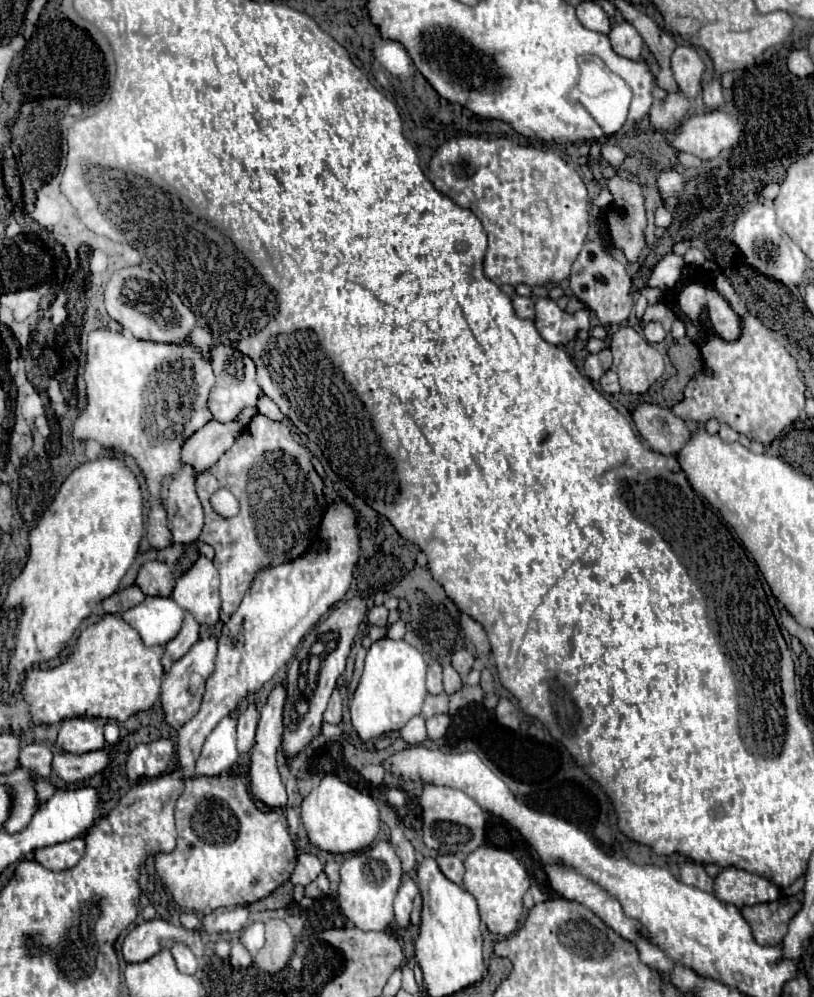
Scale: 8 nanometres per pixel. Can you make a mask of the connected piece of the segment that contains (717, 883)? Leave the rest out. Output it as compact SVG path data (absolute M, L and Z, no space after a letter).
M730 866L720 870L720 874L714 878L714 894L720 902L742 908L778 900L780 892L770 880Z

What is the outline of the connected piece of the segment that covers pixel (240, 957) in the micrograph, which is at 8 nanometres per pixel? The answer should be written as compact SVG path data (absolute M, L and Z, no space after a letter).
M236 940L234 944L232 944L232 952L230 952L230 962L232 962L232 966L234 968L248 968L250 964L252 964L252 956L246 952L246 948L242 946L242 942L240 940Z

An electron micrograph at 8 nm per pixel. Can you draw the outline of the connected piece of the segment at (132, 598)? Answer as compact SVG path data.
M130 586L130 588L126 588L126 590L122 590L122 592L112 594L110 598L106 598L106 600L102 602L102 608L104 608L104 612L108 612L108 614L120 616L124 610L140 604L144 598L146 598L146 596L144 596L144 592L142 592L138 586Z

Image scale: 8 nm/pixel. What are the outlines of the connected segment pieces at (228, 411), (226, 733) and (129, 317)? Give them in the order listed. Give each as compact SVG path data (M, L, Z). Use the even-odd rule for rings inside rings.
M218 344L218 346L214 346L214 352L212 352L212 370L216 374L216 384L210 390L206 408L212 412L214 420L232 422L238 416L238 412L242 412L242 408L256 406L258 394L262 390L256 384L256 368L248 356L244 356L242 352L230 348L230 346Z
M226 716L218 722L218 726L208 734L200 758L196 762L196 776L218 776L220 772L228 772L236 760L236 718Z
M130 266L118 270L104 292L106 310L112 320L116 320L124 330L130 330L134 338L162 342L162 344L188 344L190 334L196 326L196 318L182 304L178 294L166 288L166 284L158 278L158 274L150 270L142 270L140 266Z

